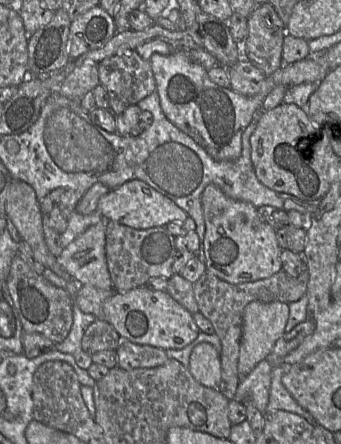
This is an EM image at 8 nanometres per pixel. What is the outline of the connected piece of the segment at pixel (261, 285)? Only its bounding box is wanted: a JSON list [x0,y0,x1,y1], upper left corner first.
[194,270,308,400]

